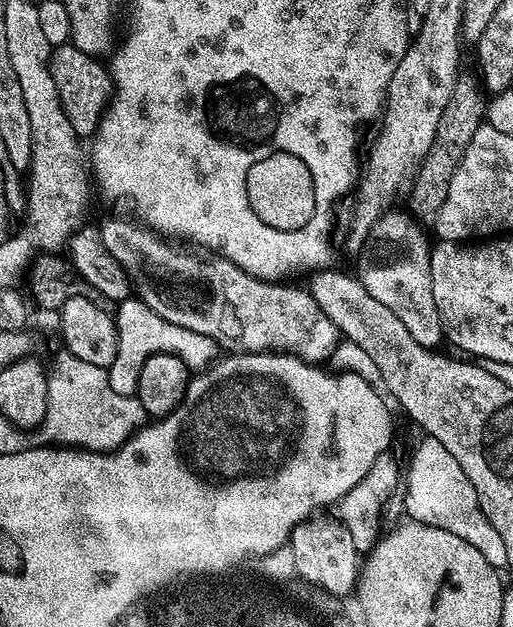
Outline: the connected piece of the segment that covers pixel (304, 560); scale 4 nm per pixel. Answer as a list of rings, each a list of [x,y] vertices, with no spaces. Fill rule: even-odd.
[[[312,516],[299,522],[291,529],[289,545],[291,546],[294,559],[296,560],[295,573],[299,578],[303,577],[305,581],[312,582],[312,587],[324,590],[336,596],[342,596],[356,589],[359,572],[361,569],[361,552],[353,544],[353,536],[349,536],[349,528],[345,528],[345,524],[340,522],[338,517],[319,518],[323,516]]]

